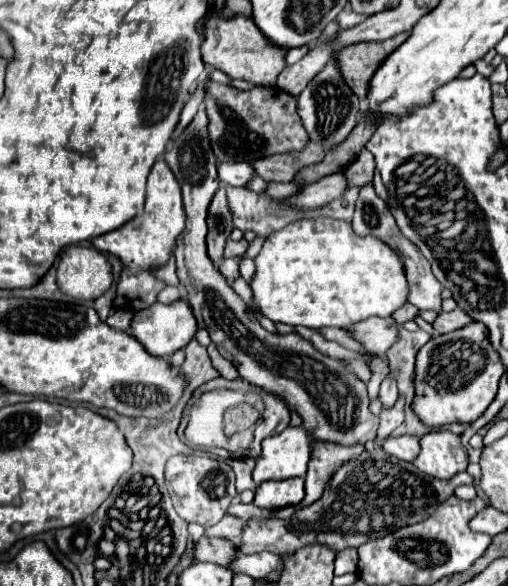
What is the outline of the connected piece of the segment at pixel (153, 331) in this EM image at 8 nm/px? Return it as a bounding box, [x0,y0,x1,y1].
[132,299,196,359]

